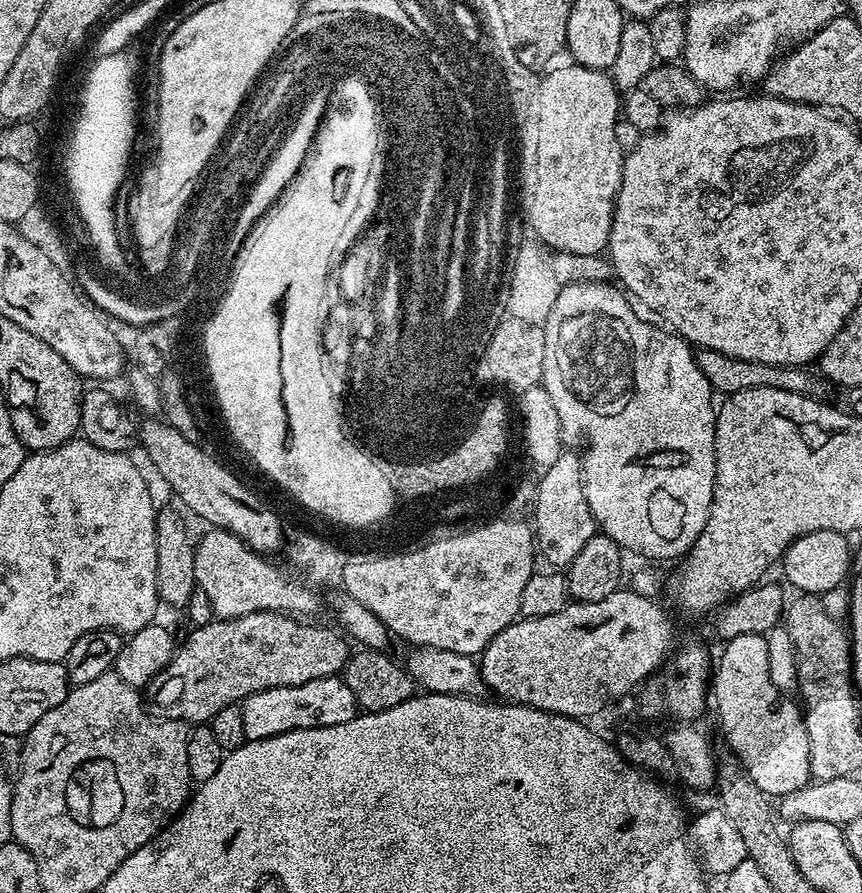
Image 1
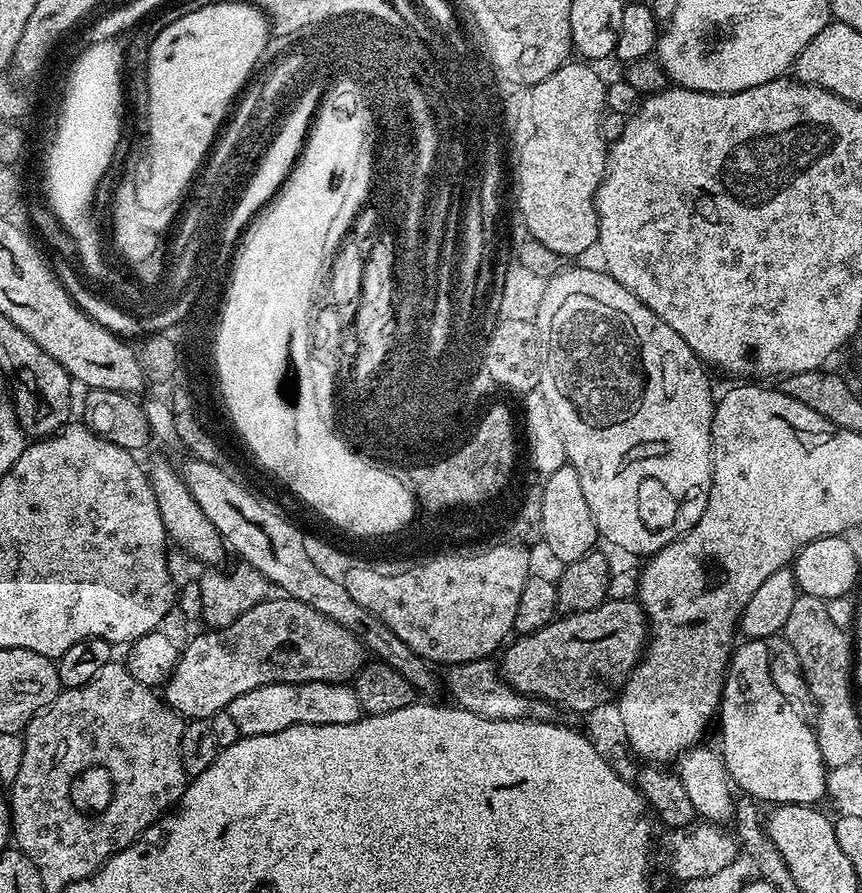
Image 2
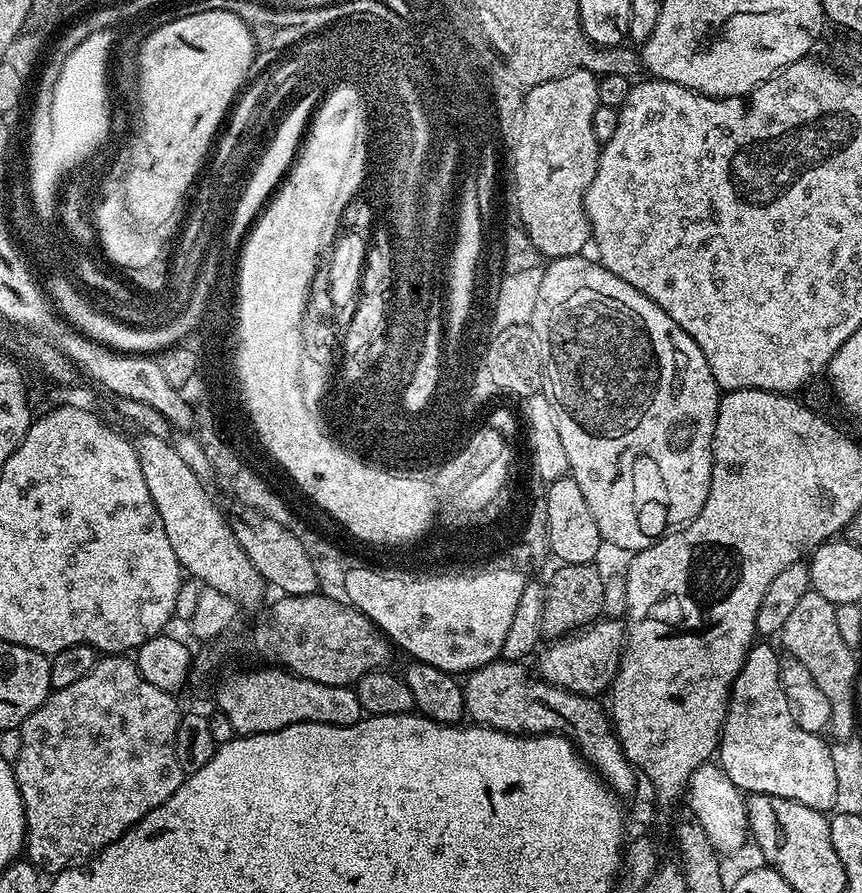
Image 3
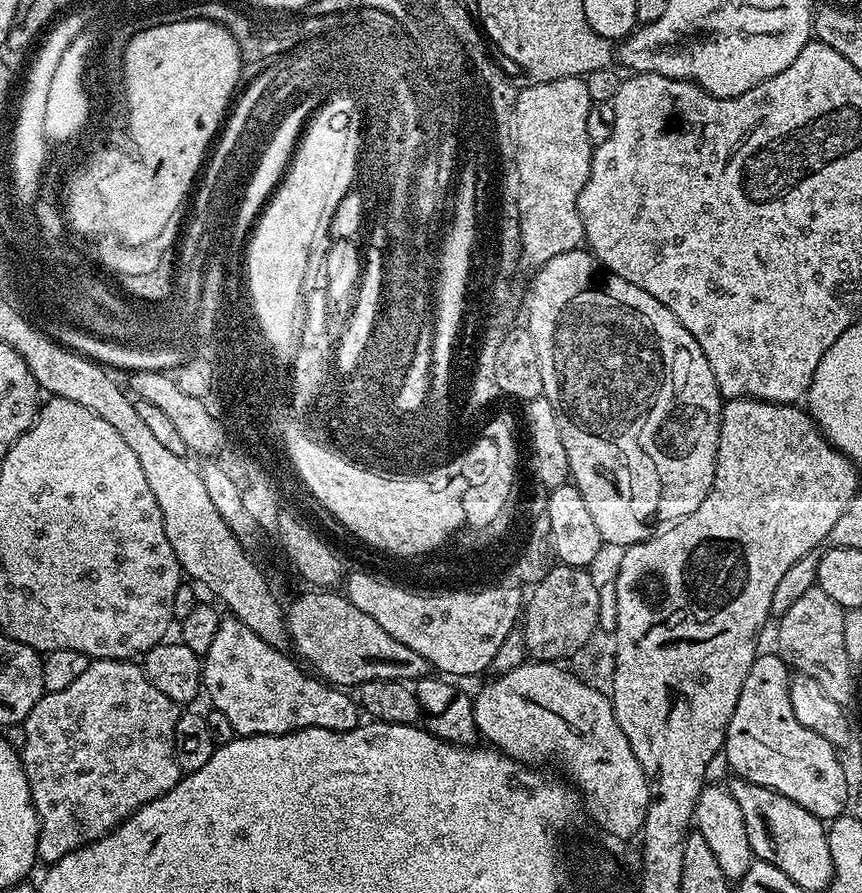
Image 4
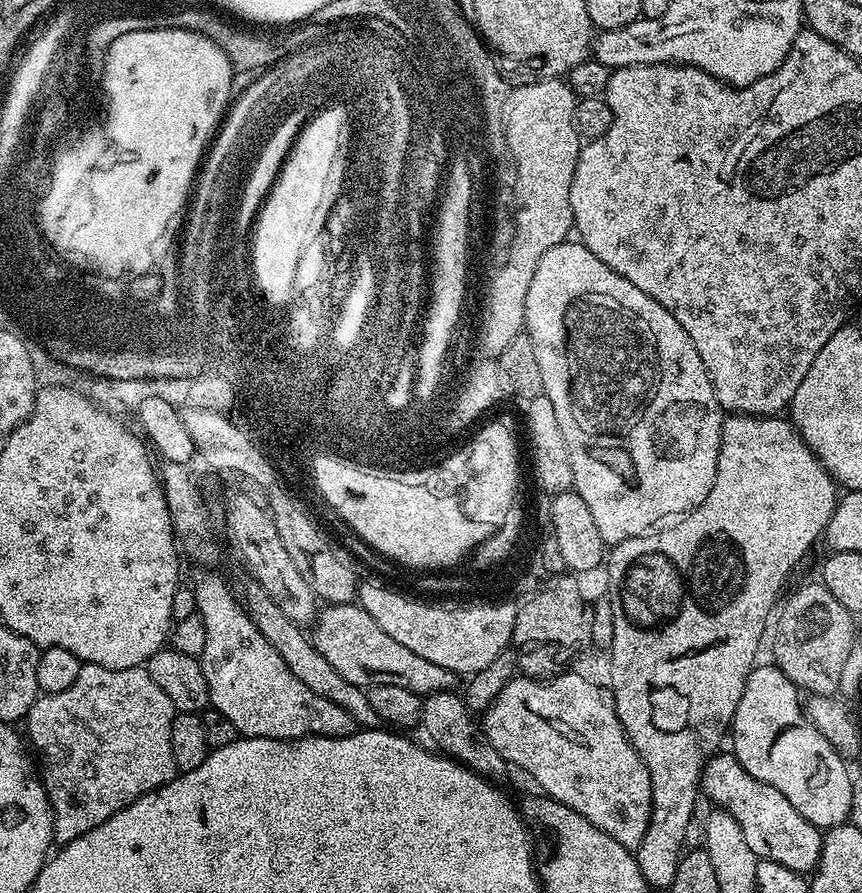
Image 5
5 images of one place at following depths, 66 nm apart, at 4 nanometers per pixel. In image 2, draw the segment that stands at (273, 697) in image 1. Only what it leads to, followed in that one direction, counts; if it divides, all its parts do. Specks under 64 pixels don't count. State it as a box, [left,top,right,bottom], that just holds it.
[227,683,362,736]

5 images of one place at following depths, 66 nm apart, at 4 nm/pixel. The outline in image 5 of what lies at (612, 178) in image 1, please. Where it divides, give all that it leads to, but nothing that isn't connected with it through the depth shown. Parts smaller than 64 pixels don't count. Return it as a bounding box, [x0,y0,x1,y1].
[484,78,582,353]

